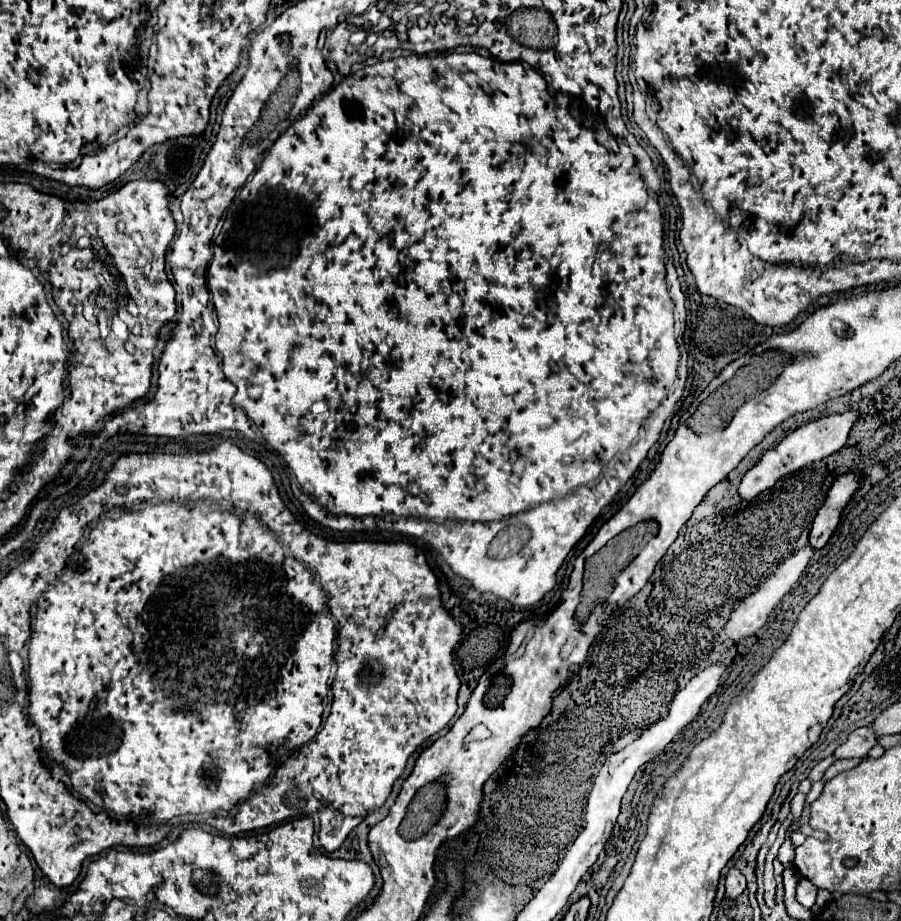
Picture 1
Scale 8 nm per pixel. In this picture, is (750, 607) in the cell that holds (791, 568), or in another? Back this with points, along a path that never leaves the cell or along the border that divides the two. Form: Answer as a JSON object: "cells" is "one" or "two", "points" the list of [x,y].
{"cells":"one","points":[[773,590]]}

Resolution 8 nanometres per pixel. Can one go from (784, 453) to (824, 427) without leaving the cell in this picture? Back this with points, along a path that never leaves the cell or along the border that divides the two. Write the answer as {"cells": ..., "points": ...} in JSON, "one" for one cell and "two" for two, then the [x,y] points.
{"cells":"one","points":[[806,440]]}

